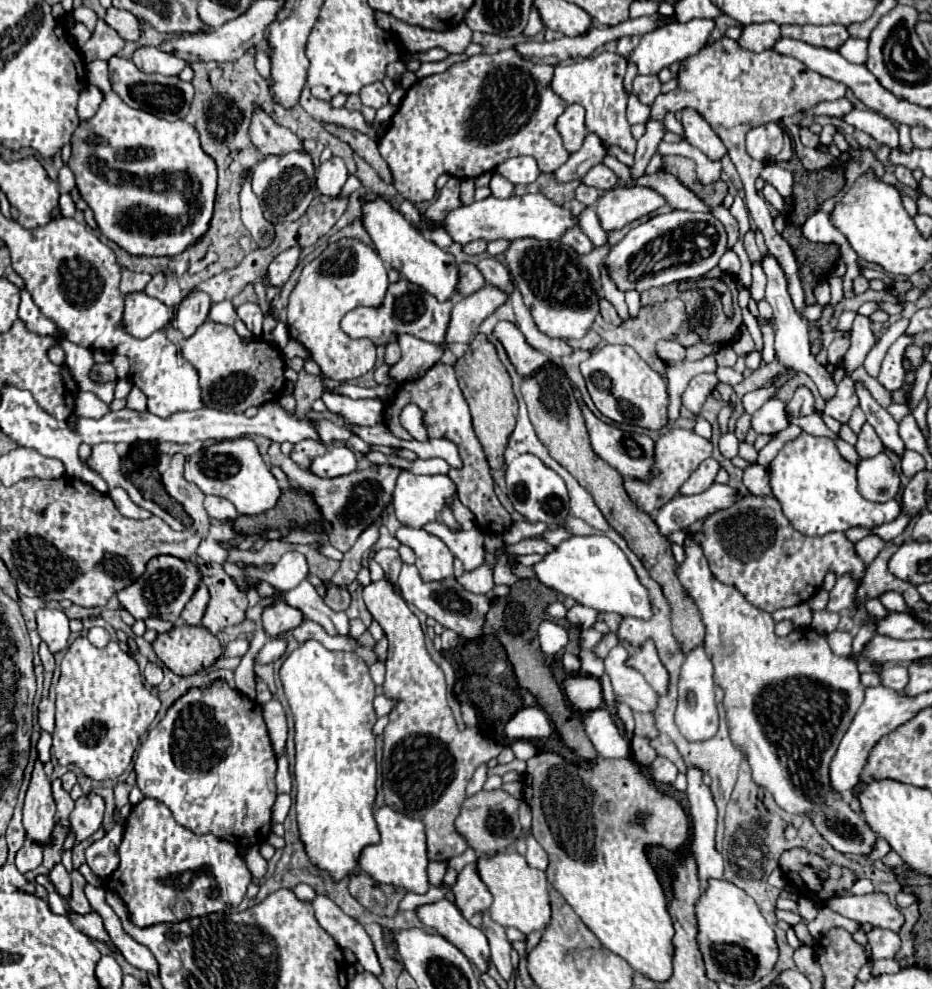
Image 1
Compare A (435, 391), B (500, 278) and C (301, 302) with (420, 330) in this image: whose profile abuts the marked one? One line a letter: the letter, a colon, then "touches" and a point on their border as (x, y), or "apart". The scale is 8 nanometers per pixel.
A: apart
B: apart
C: touches (353, 309)

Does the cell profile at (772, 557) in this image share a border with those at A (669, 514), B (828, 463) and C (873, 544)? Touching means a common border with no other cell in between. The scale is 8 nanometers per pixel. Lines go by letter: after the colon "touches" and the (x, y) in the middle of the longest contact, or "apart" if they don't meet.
A: touches (723, 508)
B: touches (795, 528)
C: touches (859, 555)

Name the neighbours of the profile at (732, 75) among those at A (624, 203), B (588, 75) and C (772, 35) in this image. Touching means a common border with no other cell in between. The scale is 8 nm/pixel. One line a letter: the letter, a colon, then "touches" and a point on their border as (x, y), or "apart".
A: apart
B: touches (632, 134)
C: touches (751, 51)

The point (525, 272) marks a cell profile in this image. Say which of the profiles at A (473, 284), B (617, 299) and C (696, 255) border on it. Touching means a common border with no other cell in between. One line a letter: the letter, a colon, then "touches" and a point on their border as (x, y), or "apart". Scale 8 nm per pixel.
A: apart
B: touches (601, 282)
C: touches (604, 257)

